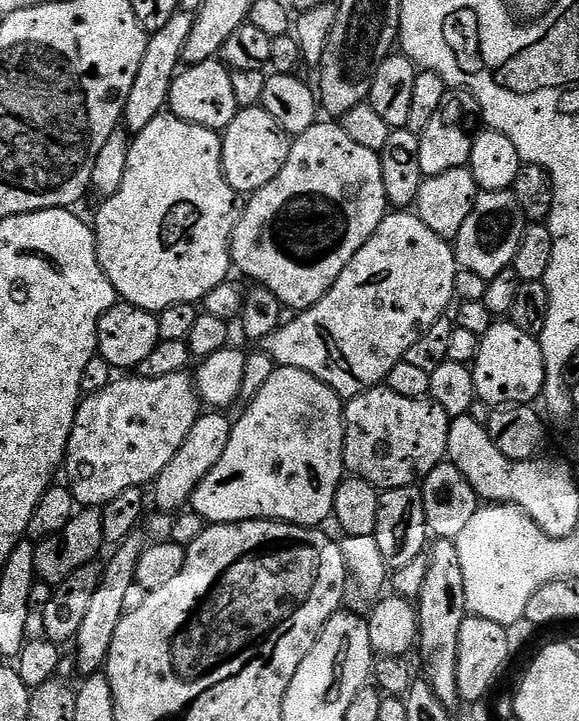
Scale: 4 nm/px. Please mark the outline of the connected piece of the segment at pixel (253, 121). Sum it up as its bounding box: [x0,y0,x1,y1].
[220,106,292,194]

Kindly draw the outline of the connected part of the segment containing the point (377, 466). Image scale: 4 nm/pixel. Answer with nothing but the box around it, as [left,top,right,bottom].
[344,386,450,490]

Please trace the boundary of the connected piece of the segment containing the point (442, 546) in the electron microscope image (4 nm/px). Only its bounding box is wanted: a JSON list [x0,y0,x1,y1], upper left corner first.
[418,539,468,702]

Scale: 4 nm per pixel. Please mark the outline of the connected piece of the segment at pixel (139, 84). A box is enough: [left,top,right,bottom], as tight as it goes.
[122,10,196,133]

